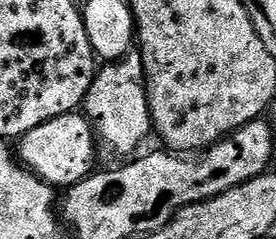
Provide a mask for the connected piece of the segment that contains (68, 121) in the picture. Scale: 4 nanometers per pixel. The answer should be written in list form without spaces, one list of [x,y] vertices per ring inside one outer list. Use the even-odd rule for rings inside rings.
[[[78,111],[74,112],[66,112],[65,114],[61,114],[57,118],[53,118],[49,122],[45,122],[41,126],[37,126],[33,130],[29,130],[27,133],[23,135],[23,137],[18,141],[19,144],[19,152],[17,148],[17,156],[21,161],[23,167],[29,169],[29,171],[34,174],[34,176],[39,176],[45,181],[45,183],[50,184],[52,188],[56,190],[66,190],[71,187],[72,184],[79,184],[84,180],[86,176],[92,175],[96,171],[97,165],[95,165],[95,144],[97,148],[97,137],[95,134],[95,129],[91,127],[90,120],[87,119],[86,116],[80,114]]]

